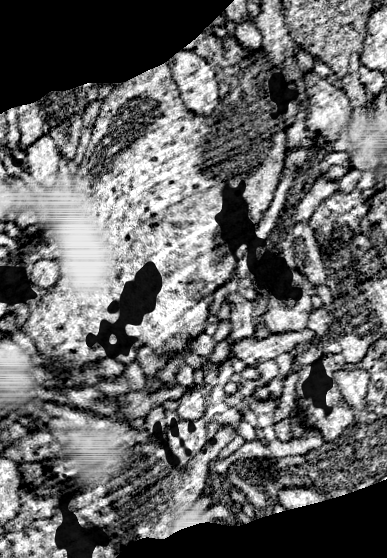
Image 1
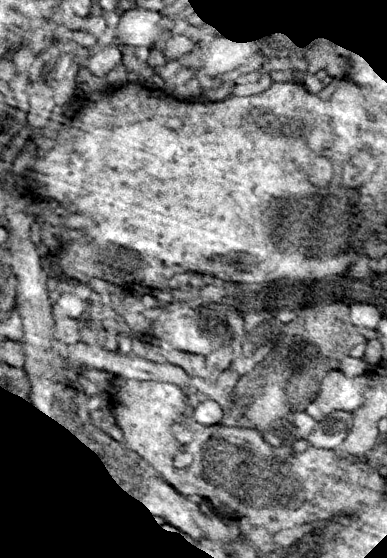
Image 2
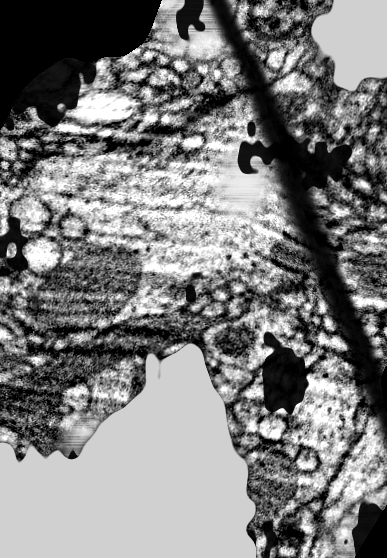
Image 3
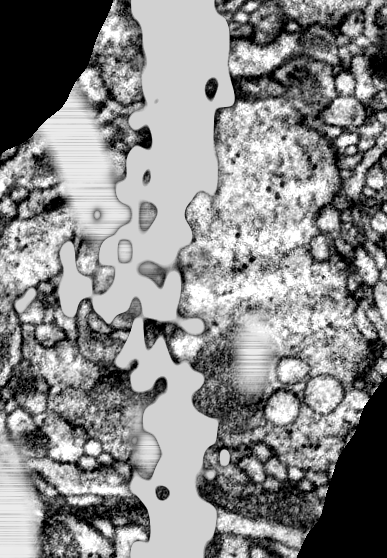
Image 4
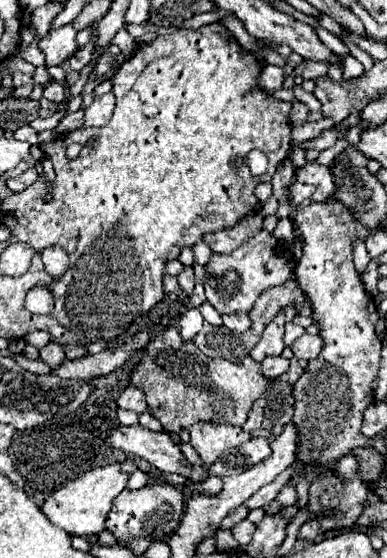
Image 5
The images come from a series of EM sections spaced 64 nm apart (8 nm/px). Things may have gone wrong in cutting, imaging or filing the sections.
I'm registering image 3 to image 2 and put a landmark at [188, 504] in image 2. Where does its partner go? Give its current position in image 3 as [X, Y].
[318, 507]

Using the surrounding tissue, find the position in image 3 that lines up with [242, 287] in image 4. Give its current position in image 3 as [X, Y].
[184, 225]

